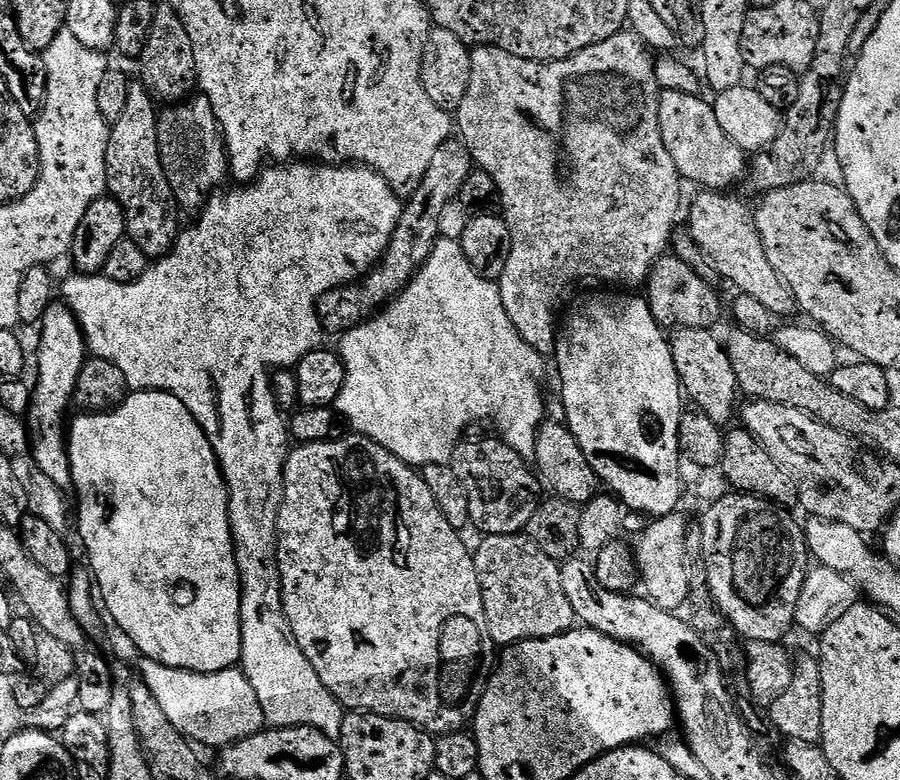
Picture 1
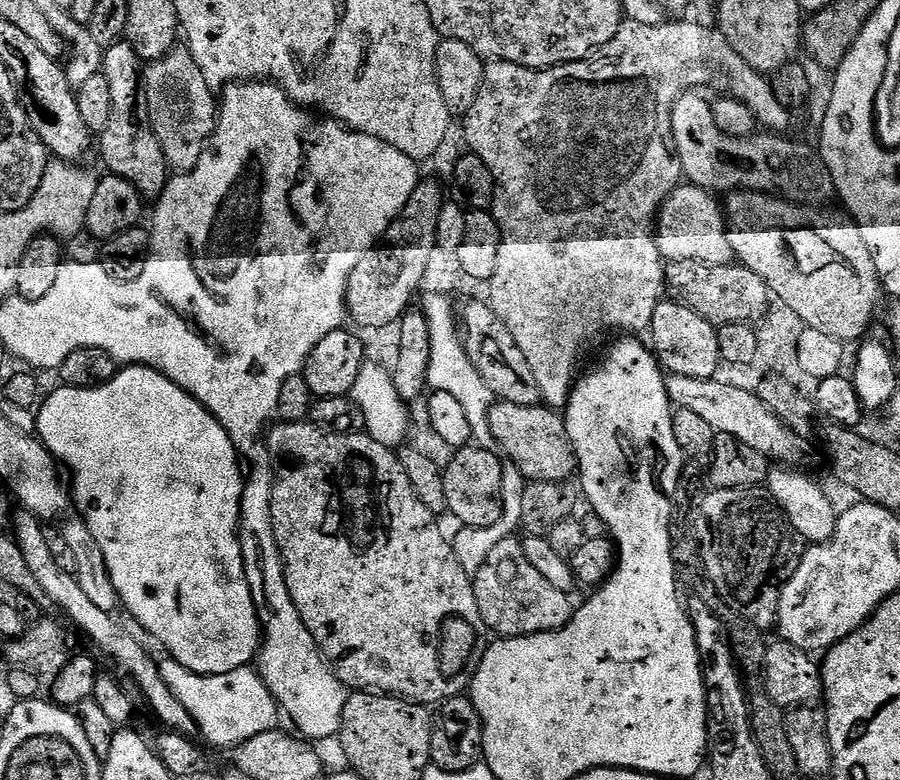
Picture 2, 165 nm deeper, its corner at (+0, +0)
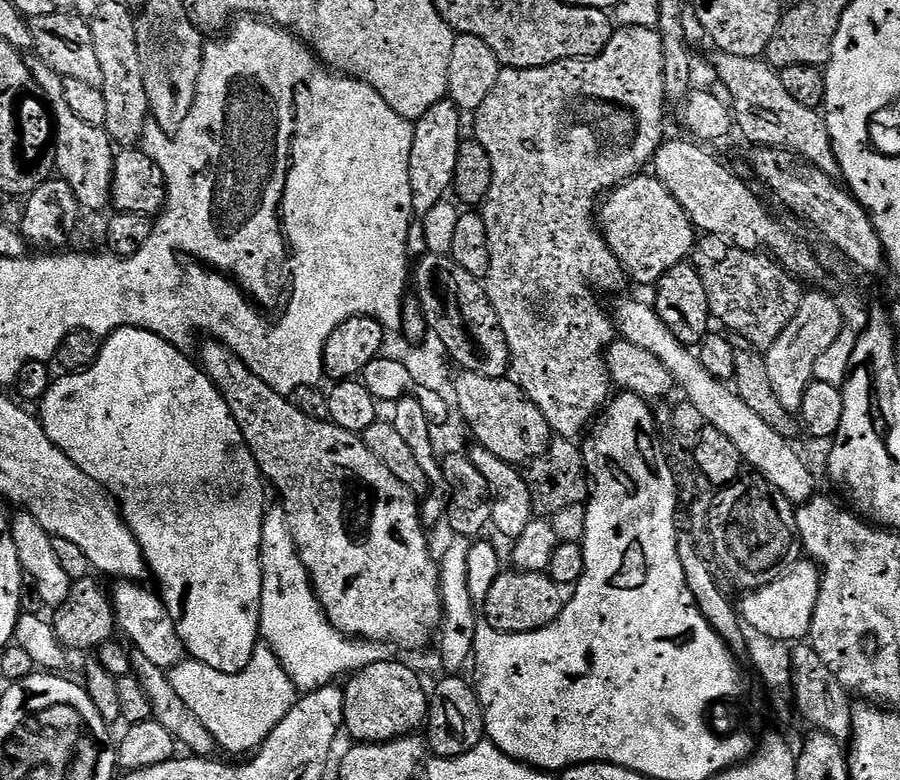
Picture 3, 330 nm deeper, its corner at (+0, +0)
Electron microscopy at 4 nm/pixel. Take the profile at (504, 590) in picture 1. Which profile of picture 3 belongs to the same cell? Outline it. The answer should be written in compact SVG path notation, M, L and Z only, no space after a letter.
M501 571L500 577L494 582L490 594L486 597L482 616L487 627L493 632L526 634L537 632L554 623L562 614L566 603L566 596L561 586L543 572L511 571Z

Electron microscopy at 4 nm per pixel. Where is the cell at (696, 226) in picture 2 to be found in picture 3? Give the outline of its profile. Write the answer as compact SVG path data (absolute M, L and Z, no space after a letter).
M652 174L635 176L634 179L613 189L599 205L598 223L600 231L604 233L605 242L618 258L620 265L624 267L631 283L633 280L636 284L656 286L668 270L685 263L691 257L692 249L695 248L698 239L698 229L692 225L686 210L678 206L674 194L670 194L670 190L666 190L666 186L662 186L662 182Z

